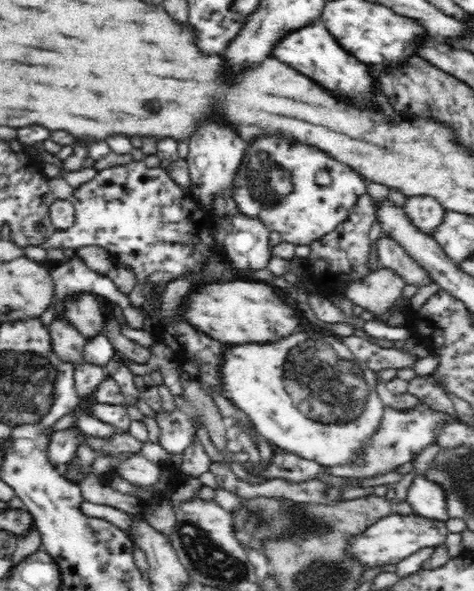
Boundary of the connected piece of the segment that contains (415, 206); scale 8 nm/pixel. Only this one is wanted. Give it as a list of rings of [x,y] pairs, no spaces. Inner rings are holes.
[[[410,197],[402,208],[412,225],[426,235],[434,236],[438,227],[444,223],[444,207],[432,197]]]

